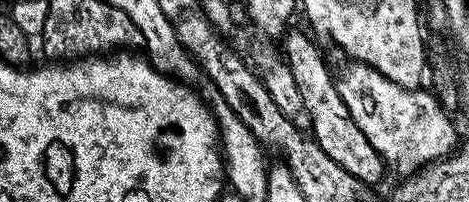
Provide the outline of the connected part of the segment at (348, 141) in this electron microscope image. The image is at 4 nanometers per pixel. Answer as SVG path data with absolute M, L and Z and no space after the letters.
M286 30L283 36L283 58L291 69L291 77L295 77L295 85L303 96L303 103L307 105L311 137L321 146L323 153L327 153L331 161L343 165L343 169L347 169L351 177L363 184L374 185L373 183L379 182L385 171L387 172L385 160L377 152L375 145L371 145L371 141L363 137L363 129L359 129L359 125L355 125L355 121L349 116L343 97L339 97L334 72L329 72L329 63L325 60L325 55L317 48L318 40L308 30L293 30Z

